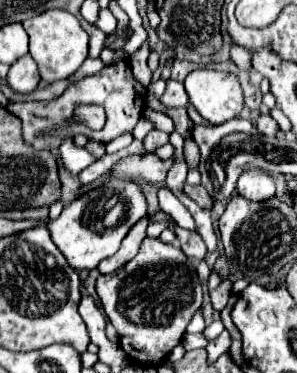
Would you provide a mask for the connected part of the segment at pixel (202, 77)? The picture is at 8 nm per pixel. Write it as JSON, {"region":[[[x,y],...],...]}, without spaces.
{"region":[[[198,68],[184,80],[190,104],[210,124],[224,124],[240,114],[244,106],[242,88],[234,74]]]}

